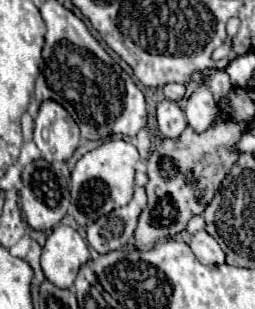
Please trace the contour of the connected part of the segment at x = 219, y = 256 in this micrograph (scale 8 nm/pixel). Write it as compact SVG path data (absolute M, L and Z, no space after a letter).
M202 230L199 233L195 233L191 237L191 245L193 253L197 255L197 259L203 263L203 265L217 265L217 263L225 263L225 253L221 251L221 247L217 245L217 241Z

